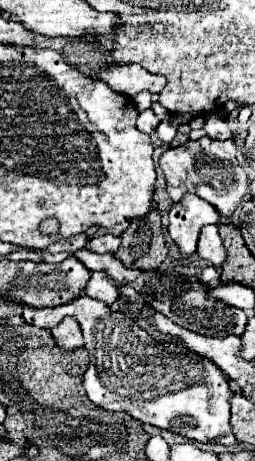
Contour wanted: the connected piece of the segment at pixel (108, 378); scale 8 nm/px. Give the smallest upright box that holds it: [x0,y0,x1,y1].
[24,286,232,442]

